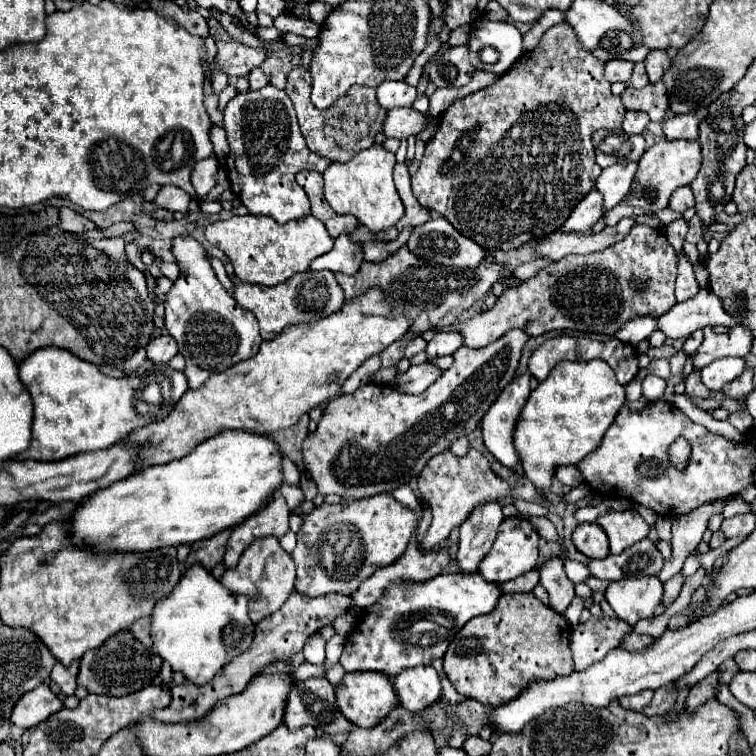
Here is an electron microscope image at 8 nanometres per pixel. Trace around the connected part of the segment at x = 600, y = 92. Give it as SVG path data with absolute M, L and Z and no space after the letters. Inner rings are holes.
M559 23L559 25L551 27L549 31L545 31L543 37L539 39L539 45L533 51L527 51L527 55L523 55L493 85L489 85L481 91L475 91L463 99L457 99L453 105L449 105L441 113L437 133L427 141L419 171L411 177L413 193L423 207L441 213L459 233L473 239L483 249L499 249L499 251L517 249L523 243L531 243L535 239L541 239L541 235L549 235L549 233L557 231L563 225L563 221L569 217L573 207L593 189L595 179L601 175L601 167L595 163L593 133L597 129L619 131L623 115L625 115L625 105L621 103L621 99L617 95L611 93L611 83L603 77L603 61L599 61L593 53L589 53L589 51L585 51L585 47L581 47L581 43L579 43L573 27L569 27L569 23Z

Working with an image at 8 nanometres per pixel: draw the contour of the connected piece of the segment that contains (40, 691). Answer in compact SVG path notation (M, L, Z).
M47 685L35 687L33 691L25 693L11 711L11 725L21 729L31 729L37 723L45 721L49 715L53 715L57 709L61 709L61 699L51 693Z

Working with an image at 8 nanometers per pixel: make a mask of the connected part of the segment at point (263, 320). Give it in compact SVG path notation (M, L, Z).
M227 263L225 269L233 281L235 303L239 307L255 313L259 327L261 327L261 337L265 341L275 339L289 325L313 323L317 319L329 317L333 311L337 311L343 305L341 287L337 285L335 275L331 271L305 271L305 273L297 273L295 277L291 277L275 287L263 287L263 285L251 285L251 283L237 283L233 263Z

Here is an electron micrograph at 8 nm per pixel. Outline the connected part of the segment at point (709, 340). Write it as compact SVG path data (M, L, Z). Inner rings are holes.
M709 327L703 329L705 339L697 353L693 355L693 367L703 369L715 359L721 357L745 357L753 347L753 333L747 327L733 327L725 335L715 335Z

